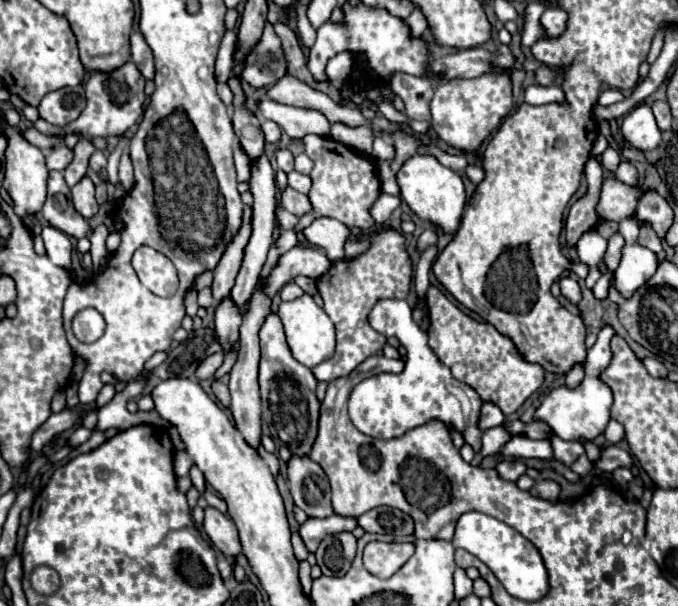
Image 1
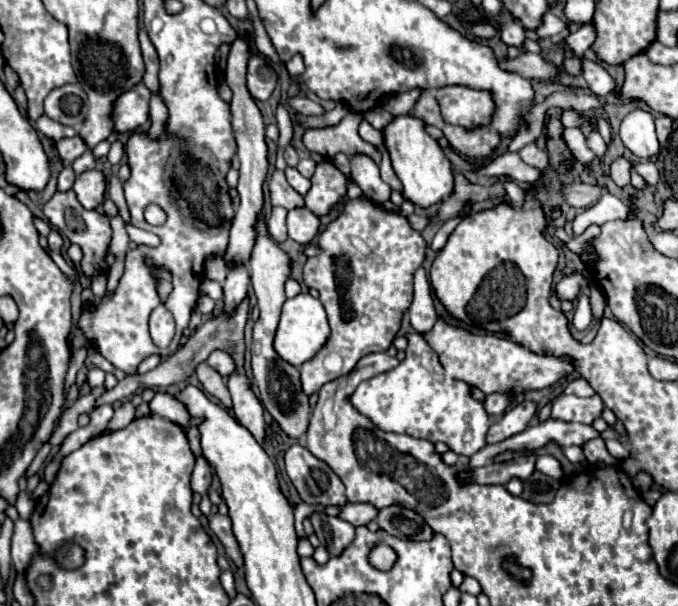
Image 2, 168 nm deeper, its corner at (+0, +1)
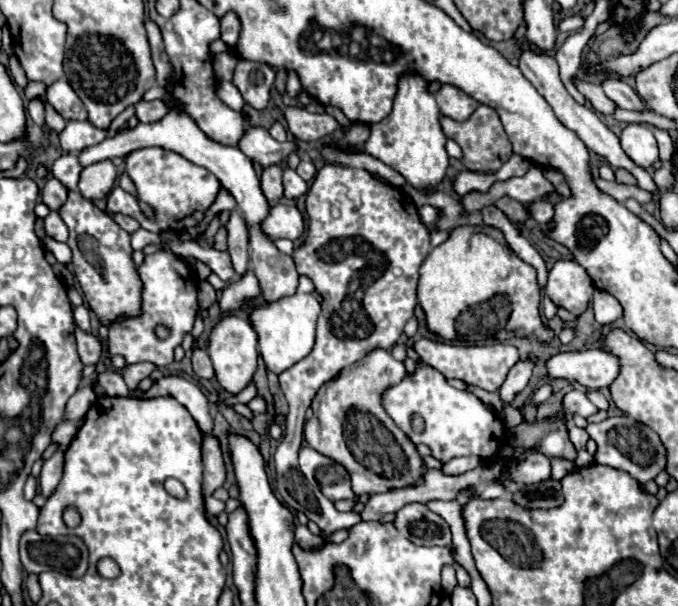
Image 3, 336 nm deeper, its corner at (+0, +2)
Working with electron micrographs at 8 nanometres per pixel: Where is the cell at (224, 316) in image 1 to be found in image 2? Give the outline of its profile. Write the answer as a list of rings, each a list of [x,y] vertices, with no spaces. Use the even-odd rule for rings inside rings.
[[[230,264],[228,278],[224,282],[224,312],[232,312],[246,298],[248,282],[250,274],[246,264]]]

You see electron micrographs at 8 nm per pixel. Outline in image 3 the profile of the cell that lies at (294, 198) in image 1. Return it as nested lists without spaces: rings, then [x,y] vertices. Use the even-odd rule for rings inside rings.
[[[270,165],[268,169],[264,169],[264,173],[260,177],[260,185],[262,185],[262,191],[264,191],[268,201],[272,201],[272,203],[280,201],[284,197],[282,167],[280,165]]]

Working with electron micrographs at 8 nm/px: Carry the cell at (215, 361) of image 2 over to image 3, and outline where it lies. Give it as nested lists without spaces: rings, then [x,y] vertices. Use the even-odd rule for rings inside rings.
[[[242,315],[222,317],[210,333],[208,355],[214,363],[218,383],[230,393],[240,393],[250,383],[250,379],[256,371],[256,361],[258,361],[258,337],[256,337],[252,323]]]

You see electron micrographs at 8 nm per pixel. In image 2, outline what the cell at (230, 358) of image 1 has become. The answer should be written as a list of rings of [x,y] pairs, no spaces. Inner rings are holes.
[[[324,160],[316,166],[312,176],[312,188],[304,196],[306,208],[318,216],[324,216],[332,210],[332,206],[340,204],[346,196],[346,176],[336,170],[330,160]]]

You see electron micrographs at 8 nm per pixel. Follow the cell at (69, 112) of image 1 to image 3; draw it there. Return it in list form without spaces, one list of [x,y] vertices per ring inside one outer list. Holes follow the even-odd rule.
[[[56,81],[46,91],[46,101],[60,113],[66,121],[86,121],[88,111],[84,109],[84,103],[74,93],[74,89],[68,85],[68,81]]]

